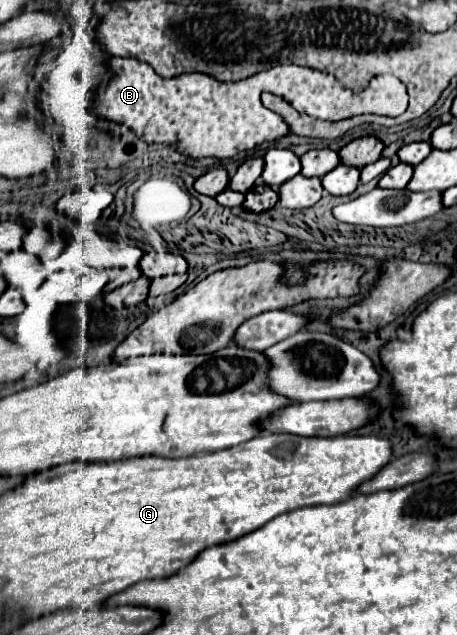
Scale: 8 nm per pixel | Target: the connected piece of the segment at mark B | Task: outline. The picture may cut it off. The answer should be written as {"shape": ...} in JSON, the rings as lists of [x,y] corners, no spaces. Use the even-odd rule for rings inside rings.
{"shape":[[[114,57],[108,65],[114,71],[114,79],[100,91],[96,115],[128,125],[148,143],[170,143],[192,157],[226,159],[286,135],[288,125],[262,105],[260,93],[314,89],[314,83],[308,81],[310,68],[293,63],[275,65],[270,71],[236,83],[220,83],[204,73],[184,73],[164,79],[148,63],[138,59]]]}

